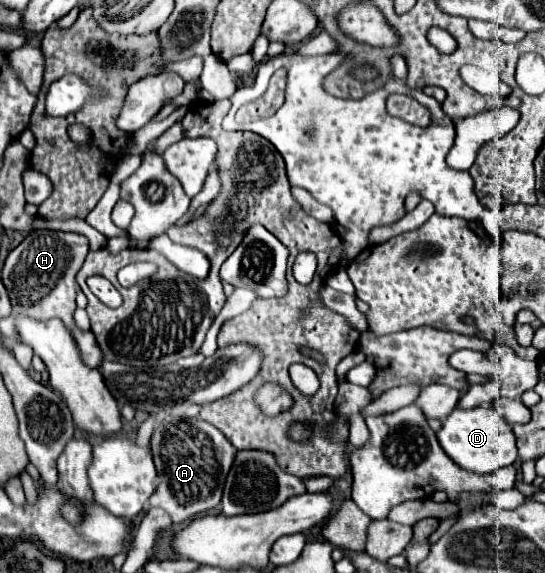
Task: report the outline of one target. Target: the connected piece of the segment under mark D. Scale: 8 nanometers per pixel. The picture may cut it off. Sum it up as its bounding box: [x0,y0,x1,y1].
[436,406,518,474]

